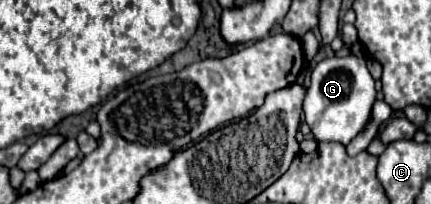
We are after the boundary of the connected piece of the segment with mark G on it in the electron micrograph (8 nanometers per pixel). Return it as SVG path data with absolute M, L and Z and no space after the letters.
M329 57L317 63L311 73L311 83L303 101L305 121L317 141L337 141L347 145L369 121L376 101L375 81L363 57Z

